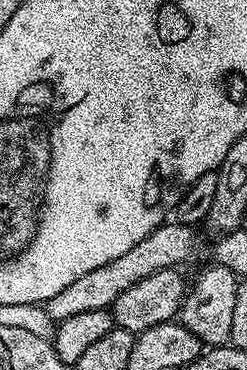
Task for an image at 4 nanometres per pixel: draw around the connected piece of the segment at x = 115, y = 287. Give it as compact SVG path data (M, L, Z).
M159 225L154 232L146 235L146 239L142 239L142 243L134 243L134 247L126 251L126 255L118 255L118 259L110 259L110 263L102 263L102 267L94 267L94 271L82 275L82 279L74 279L74 283L70 283L66 291L58 291L58 295L54 295L54 299L46 303L50 319L53 323L58 323L62 319L70 319L70 315L109 308L116 302L118 295L126 291L126 287L132 287L134 283L154 275L154 271L183 266L183 261L190 260L196 249L196 232L191 225Z

